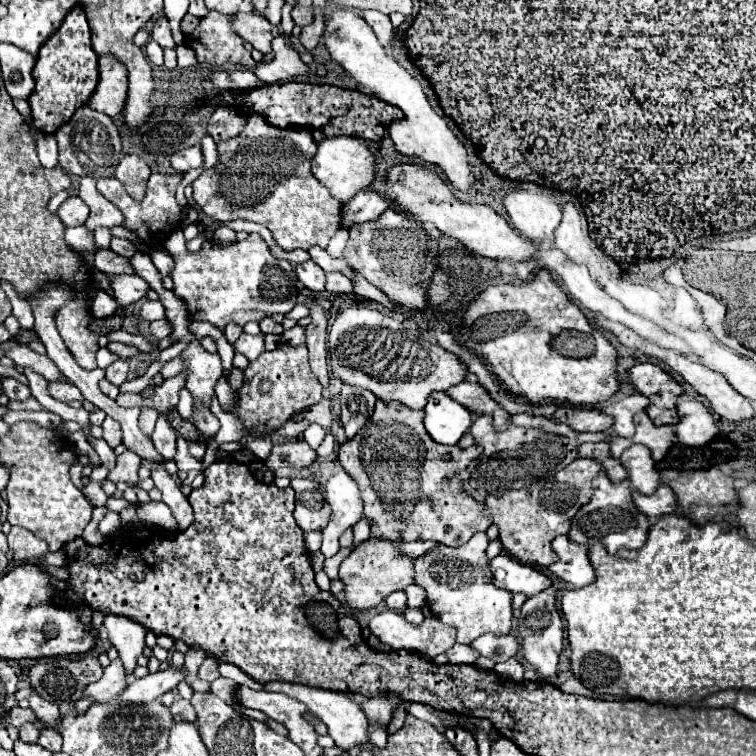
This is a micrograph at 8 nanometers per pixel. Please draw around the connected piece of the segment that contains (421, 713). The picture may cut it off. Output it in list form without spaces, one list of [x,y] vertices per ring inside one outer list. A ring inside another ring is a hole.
[[[412,702],[408,707],[407,711],[409,714],[412,714],[414,717],[426,720],[433,724],[440,733],[445,732],[445,727],[442,722],[434,715],[429,709],[423,704]]]

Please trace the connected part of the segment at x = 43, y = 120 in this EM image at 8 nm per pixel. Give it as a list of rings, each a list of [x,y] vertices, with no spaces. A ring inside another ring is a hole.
[[[80,6],[72,8],[62,26],[40,48],[32,76],[36,80],[36,88],[28,98],[32,108],[32,126],[42,132],[54,132],[60,124],[68,122],[82,104],[90,100],[98,86],[98,54],[92,50],[90,28]]]

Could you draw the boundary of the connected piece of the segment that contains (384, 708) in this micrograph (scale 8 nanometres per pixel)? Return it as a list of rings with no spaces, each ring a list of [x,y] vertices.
[[[380,694],[380,696],[374,696],[374,698],[364,698],[360,706],[362,706],[362,710],[364,710],[364,714],[370,722],[378,722],[380,726],[388,726],[394,710],[400,704],[402,704],[402,700],[398,696]]]

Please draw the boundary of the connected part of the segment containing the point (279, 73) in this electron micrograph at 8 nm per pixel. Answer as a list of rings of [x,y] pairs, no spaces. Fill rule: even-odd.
[[[278,35],[272,40],[272,50],[274,50],[274,60],[260,64],[260,68],[254,68],[254,74],[262,82],[288,82],[292,76],[298,74],[308,74],[306,64],[300,60],[298,52],[290,48],[288,40],[284,35]]]

